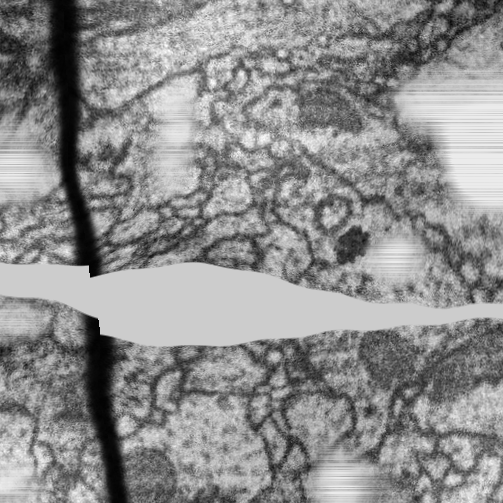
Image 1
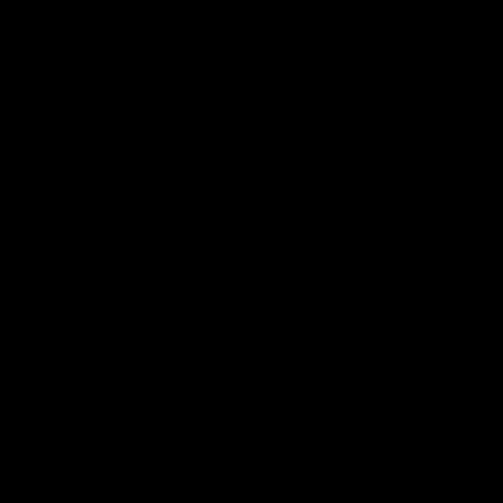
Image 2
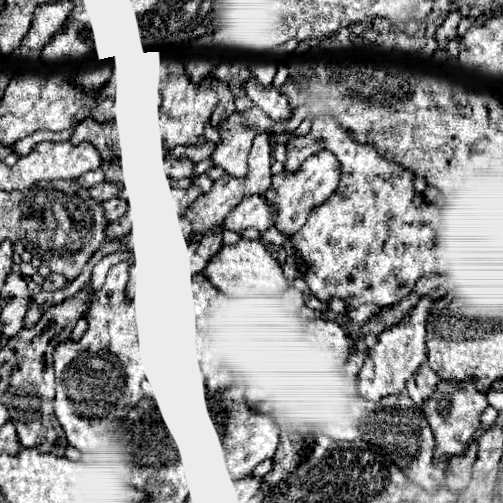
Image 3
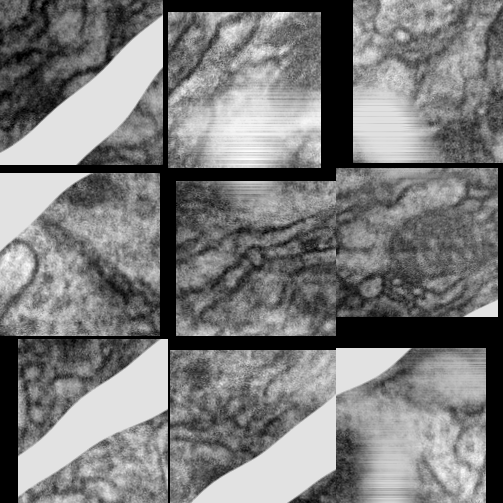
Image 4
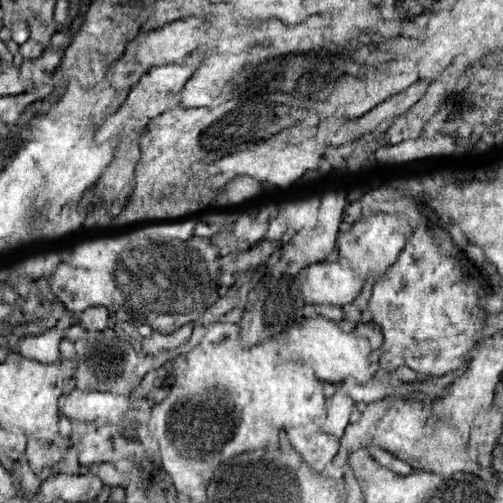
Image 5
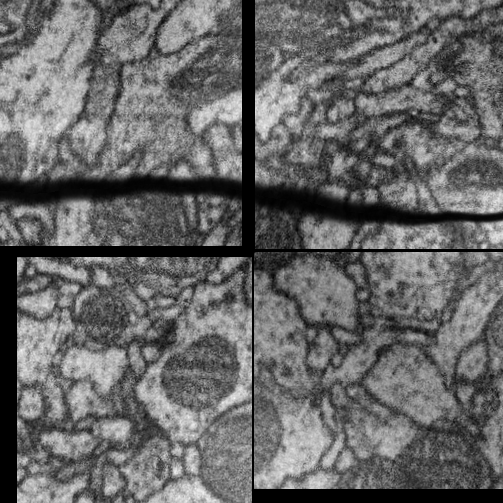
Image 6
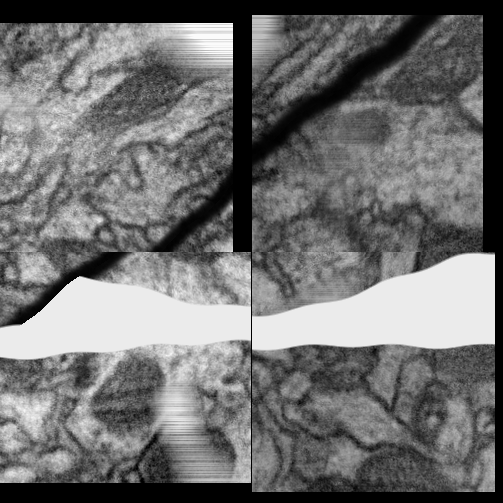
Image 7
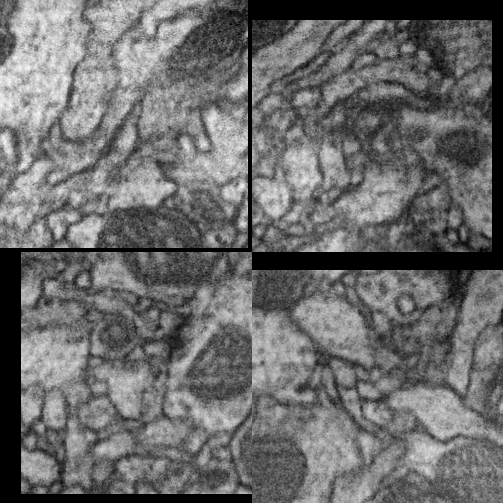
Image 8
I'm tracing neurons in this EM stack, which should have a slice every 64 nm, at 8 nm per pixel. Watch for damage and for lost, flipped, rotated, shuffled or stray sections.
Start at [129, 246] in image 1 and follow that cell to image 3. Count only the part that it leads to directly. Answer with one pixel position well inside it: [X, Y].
[116, 208]

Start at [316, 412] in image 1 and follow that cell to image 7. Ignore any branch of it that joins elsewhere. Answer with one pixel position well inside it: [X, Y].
[365, 417]

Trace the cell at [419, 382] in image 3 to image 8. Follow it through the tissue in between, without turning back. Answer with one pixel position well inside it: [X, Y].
[493, 343]

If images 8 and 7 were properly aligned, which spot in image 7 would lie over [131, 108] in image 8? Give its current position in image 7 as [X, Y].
[60, 148]

